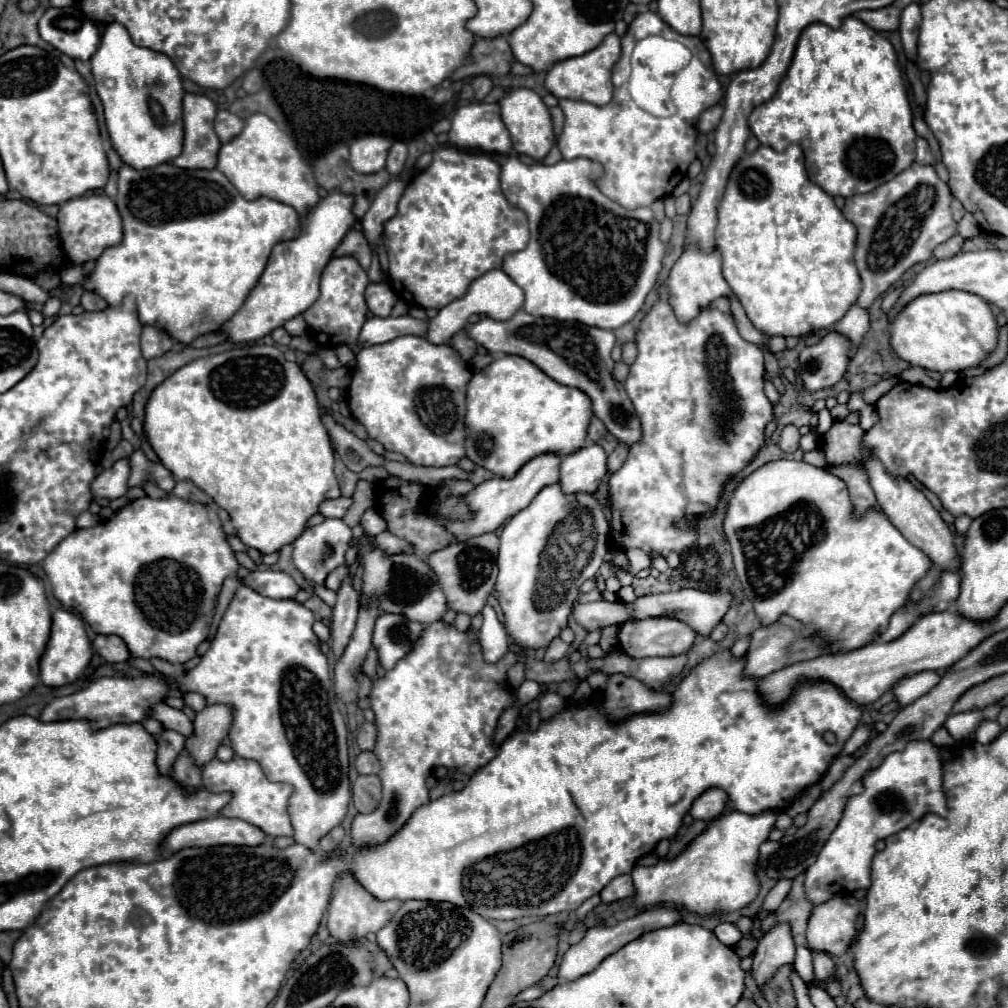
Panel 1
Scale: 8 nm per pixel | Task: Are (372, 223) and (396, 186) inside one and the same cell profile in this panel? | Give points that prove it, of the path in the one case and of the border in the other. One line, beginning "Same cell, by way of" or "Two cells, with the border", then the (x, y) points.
Same cell, by way of (369, 220)

